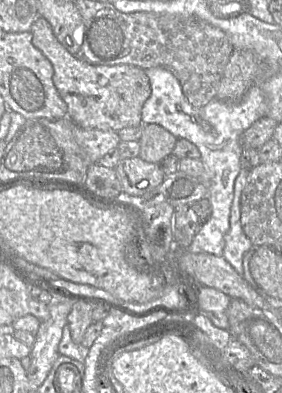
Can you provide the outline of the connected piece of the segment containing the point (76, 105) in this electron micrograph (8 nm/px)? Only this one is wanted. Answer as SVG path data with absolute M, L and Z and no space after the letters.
M39 16L31 26L32 43L51 62L53 83L67 105L67 117L81 128L116 131L142 125L142 107L151 94L145 71L134 65L91 65L69 51L57 40L50 23Z

